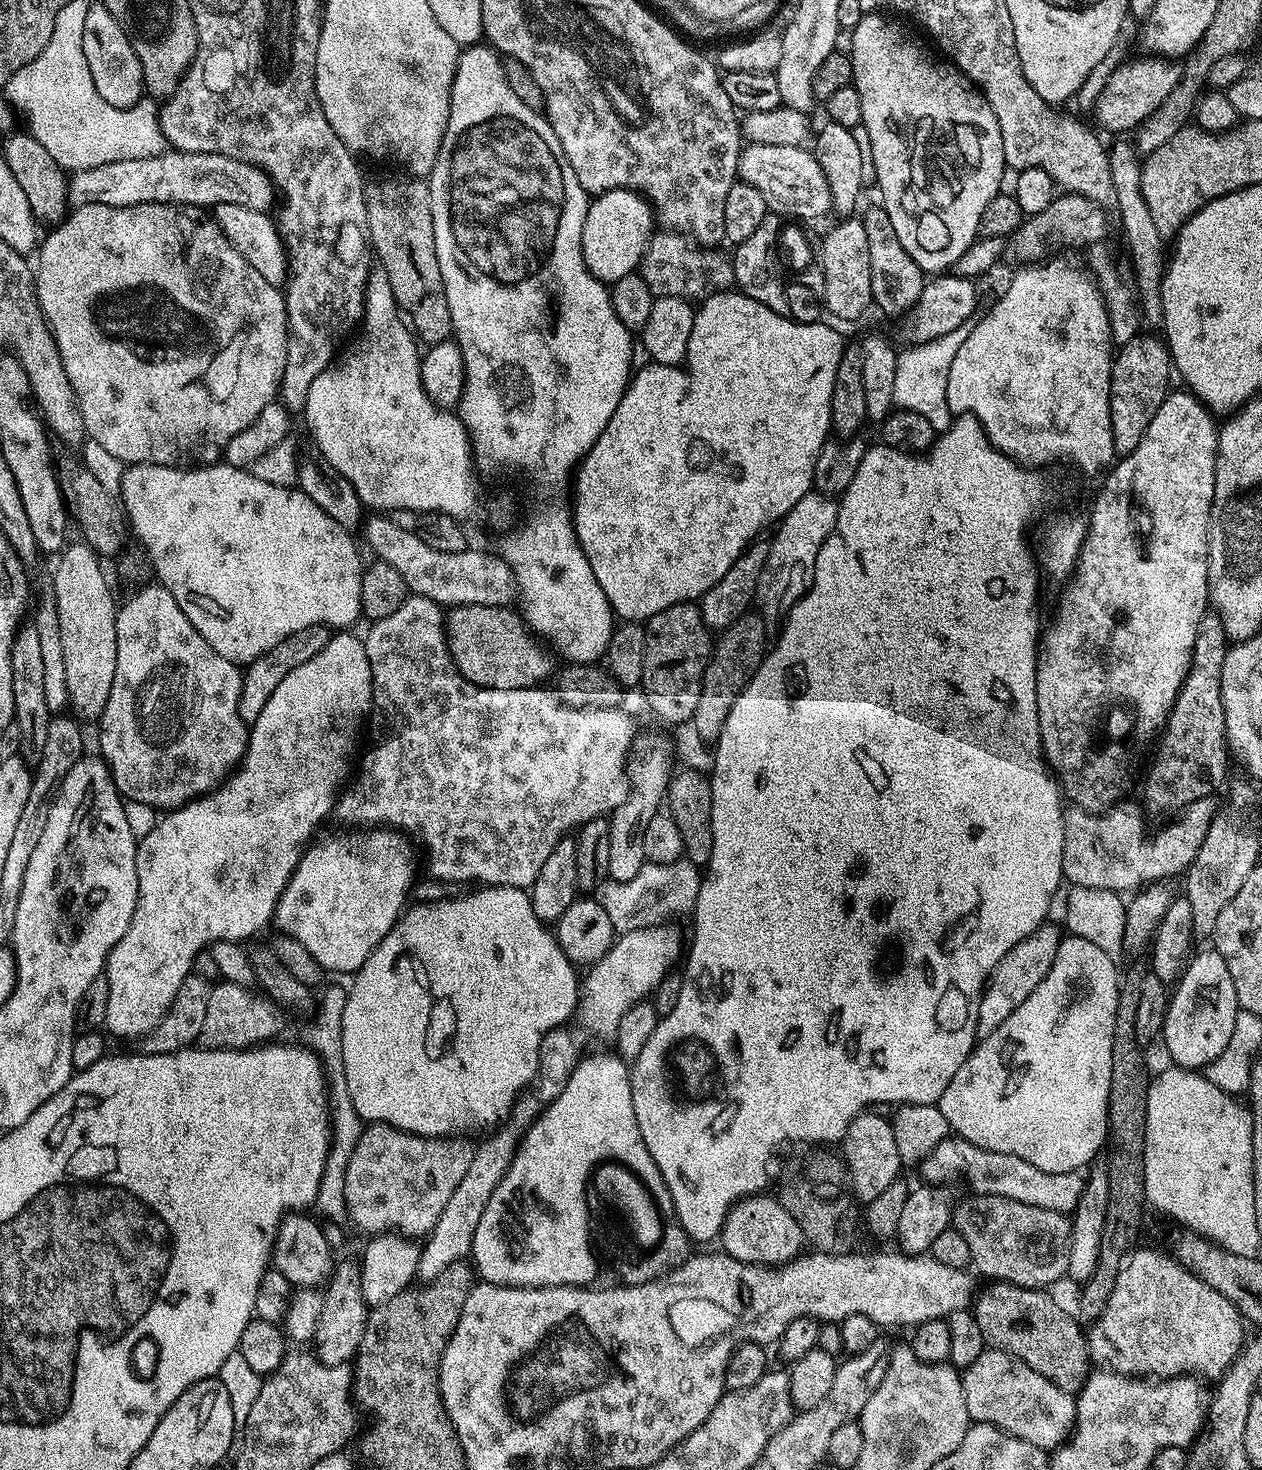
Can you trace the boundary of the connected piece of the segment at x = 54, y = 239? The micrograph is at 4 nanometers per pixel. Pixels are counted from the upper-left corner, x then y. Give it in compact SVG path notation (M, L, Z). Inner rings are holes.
M87 204L81 208L72 208L64 219L49 231L52 233L45 240L43 237L38 248L40 261L34 264L36 297L40 303L42 314L54 334L58 354L62 356L62 366L66 368L66 378L70 378L70 386L74 386L74 394L78 398L82 410L85 433L95 442L98 442L107 453L114 454L116 458L128 466L157 464L158 466L175 468L177 466L203 466L217 463L223 457L226 446L230 446L230 438L234 438L234 434L240 434L242 430L246 430L246 426L250 426L250 422L254 422L254 418L258 418L258 414L262 414L262 410L266 410L266 406L277 399L280 390L280 379L288 361L288 315L284 305L284 292L277 285L266 282L266 278L262 278L262 274L258 274L258 270L254 270L254 266L250 266L250 262L246 262L246 258L242 258L238 249L222 234L222 230L217 226L215 219L203 220L200 216L203 216L201 209L189 208L183 204L139 204L138 206L122 206L121 208Z

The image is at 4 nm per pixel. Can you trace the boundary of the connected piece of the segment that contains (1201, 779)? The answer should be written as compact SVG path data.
M1215 611L1205 612L1202 622L1198 622L1190 670L1168 713L1168 722L1162 729L1162 739L1159 741L1160 753L1144 784L1142 804L1151 815L1153 812L1156 816L1167 817L1179 813L1203 796L1212 796L1215 788L1224 779L1223 784L1229 779L1230 749L1225 739L1226 714L1222 710L1222 662L1226 662L1229 647L1230 641L1220 617Z

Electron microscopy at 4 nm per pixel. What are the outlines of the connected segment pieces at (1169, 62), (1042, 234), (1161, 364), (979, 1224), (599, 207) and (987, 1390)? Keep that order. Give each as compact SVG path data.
M1151 54L1143 55L1142 58L1142 60L1132 58L1120 64L1097 99L1094 107L1096 120L1108 132L1128 134L1139 128L1147 116L1154 114L1154 110L1158 110L1158 106L1166 102L1170 90L1174 90L1174 86L1180 84L1182 68L1175 59Z
M1075 194L1057 195L1046 206L1046 210L1031 213L1021 224L1018 231L1012 233L1006 244L1007 251L1010 256L1012 252L1014 259L1020 260L1016 262L1040 262L1051 257L1057 250L1068 250L1064 248L1081 248L1081 250L1084 250L1089 246L1095 246L1105 239L1104 235L1108 232L1108 216L1104 212L1107 211L1101 205L1088 200L1085 196Z
M1137 334L1115 353L1110 378L1110 426L1114 434L1117 453L1132 452L1146 434L1146 426L1154 422L1158 406L1167 398L1170 385L1168 379L1174 376L1174 365L1168 355L1168 345L1159 335Z
M979 1194L969 1195L969 1200L964 1200L955 1205L952 1210L951 1227L958 1230L958 1234L962 1234L962 1238L966 1238L966 1243L970 1246L970 1258L972 1259L971 1267L977 1273L981 1272L987 1279L992 1282L1003 1282L1006 1284L1016 1284L1018 1287L1047 1289L1055 1280L1064 1280L1068 1275L1068 1263L1070 1262L1070 1238L1072 1237L1072 1221L1065 1213L1055 1212L1054 1210L1042 1210L1042 1206L1026 1206L1026 1202L1014 1202L1010 1198L1002 1198L1001 1196L982 1196Z
M615 188L601 192L589 203L586 222L582 226L582 258L588 272L605 285L615 284L618 278L637 271L640 259L654 235L652 205L638 192Z
M988 1348L960 1377L966 1394L969 1421L993 1424L1003 1432L1022 1438L1045 1450L1055 1450L1068 1439L1076 1422L1075 1395L1060 1389L1054 1382L1032 1370L1026 1362L998 1349Z

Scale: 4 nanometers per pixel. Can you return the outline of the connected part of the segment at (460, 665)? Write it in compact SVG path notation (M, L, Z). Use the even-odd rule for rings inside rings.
M477 604L453 607L446 616L446 635L448 649L457 670L467 680L483 688L494 690L535 688L543 685L548 675L549 677L553 675L553 653L537 639L532 629L525 624L519 611L511 607L495 608Z

